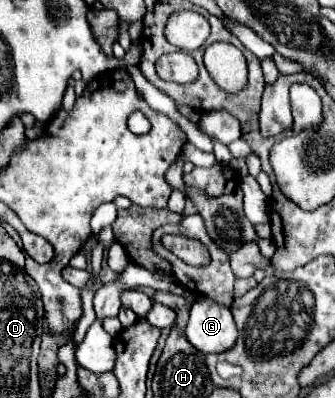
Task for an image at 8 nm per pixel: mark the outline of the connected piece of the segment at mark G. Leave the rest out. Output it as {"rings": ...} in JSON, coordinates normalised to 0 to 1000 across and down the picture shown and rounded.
{"rings":[[[594,741],[570,771],[570,796],[552,837],[564,862],[576,862],[582,877],[606,887],[678,882],[707,857],[707,817],[690,776],[618,741]]]}

